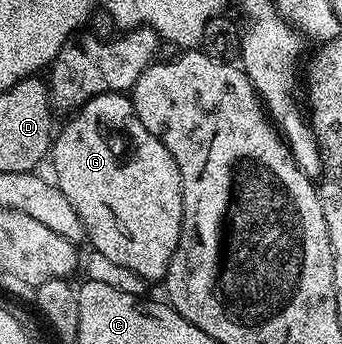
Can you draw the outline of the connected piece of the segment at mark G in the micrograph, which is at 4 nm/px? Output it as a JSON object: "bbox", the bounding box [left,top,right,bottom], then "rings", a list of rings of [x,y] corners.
{"bbox":[52,92,183,282],"rings":[[[121,92],[92,96],[69,118],[62,128],[60,125],[53,142],[52,175],[67,202],[75,206],[75,214],[79,214],[83,222],[88,243],[93,243],[92,251],[111,258],[111,262],[118,266],[127,266],[127,270],[135,270],[135,274],[142,276],[146,282],[164,281],[167,266],[177,249],[183,222],[183,194],[175,158],[167,146],[163,146],[161,139],[139,122],[132,99]]]}

